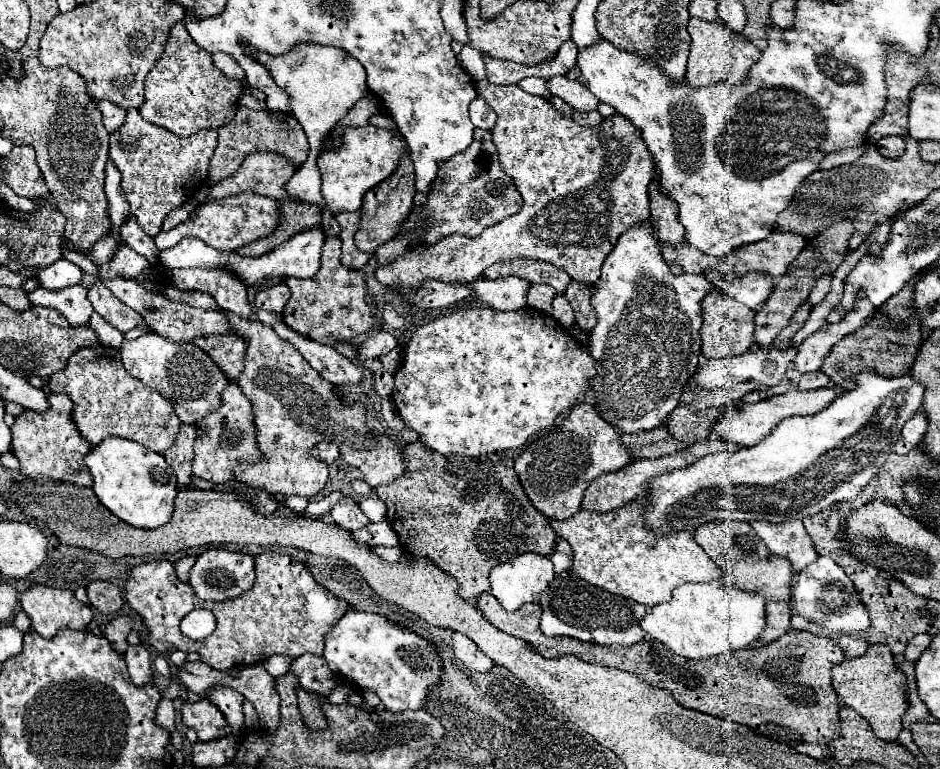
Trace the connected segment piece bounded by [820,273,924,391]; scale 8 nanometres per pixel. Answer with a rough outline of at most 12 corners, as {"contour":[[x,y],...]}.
{"contour":[[914,289],[892,295],[838,341],[820,371],[850,391],[856,375],[906,375],[922,345]]}

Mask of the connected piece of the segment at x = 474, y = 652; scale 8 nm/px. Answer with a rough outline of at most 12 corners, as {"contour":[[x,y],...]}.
{"contour":[[454,633],[456,657],[472,671],[490,673],[494,663],[472,639]]}

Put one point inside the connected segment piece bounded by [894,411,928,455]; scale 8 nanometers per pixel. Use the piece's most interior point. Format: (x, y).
(912, 433)

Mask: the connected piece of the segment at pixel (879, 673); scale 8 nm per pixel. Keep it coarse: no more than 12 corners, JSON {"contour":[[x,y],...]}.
{"contour":[[888,645],[846,659],[832,683],[876,737],[894,743],[906,675]]}

